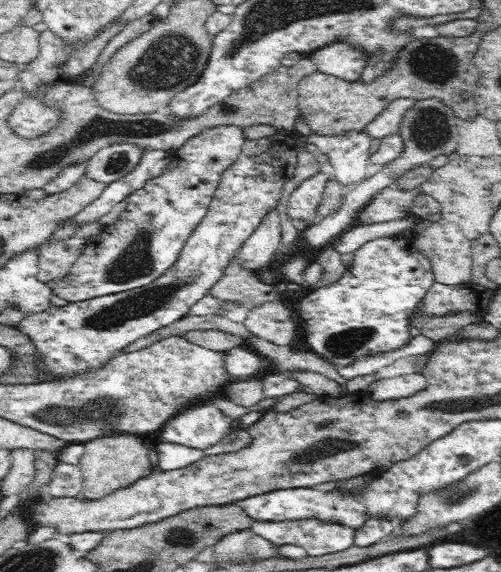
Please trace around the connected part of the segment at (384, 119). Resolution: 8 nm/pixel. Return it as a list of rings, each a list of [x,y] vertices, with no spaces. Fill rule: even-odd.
[[[396,98],[387,102],[387,106],[381,110],[379,116],[369,121],[364,131],[371,137],[383,138],[389,135],[399,135],[399,124],[403,114],[415,104],[412,98]]]

